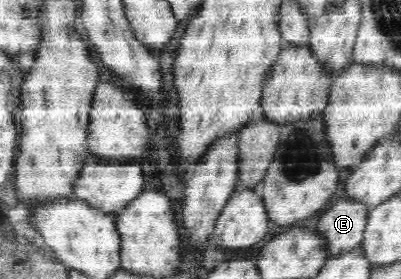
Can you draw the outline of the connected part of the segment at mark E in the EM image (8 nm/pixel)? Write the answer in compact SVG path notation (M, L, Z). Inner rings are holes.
M349 195L334 199L330 208L324 211L317 223L317 229L328 241L331 255L348 252L354 247L361 246L370 210L370 205Z

